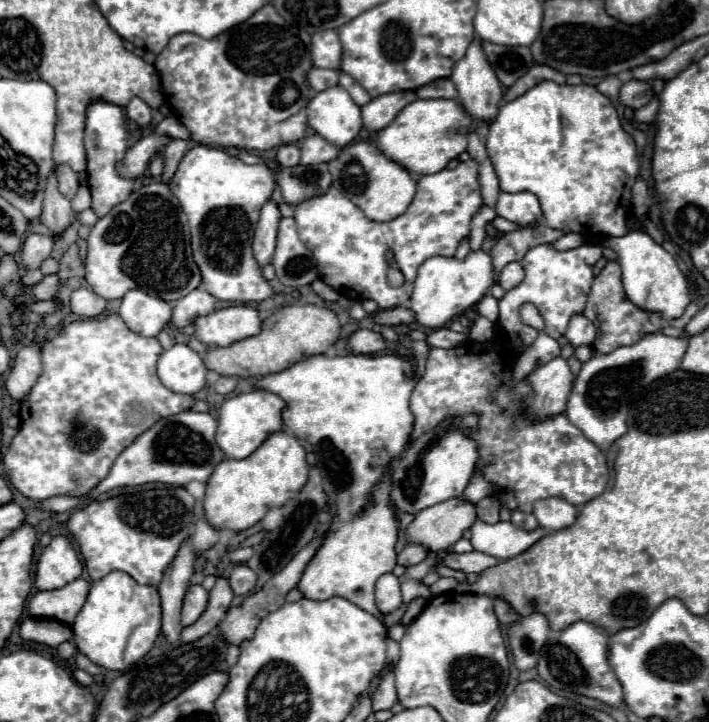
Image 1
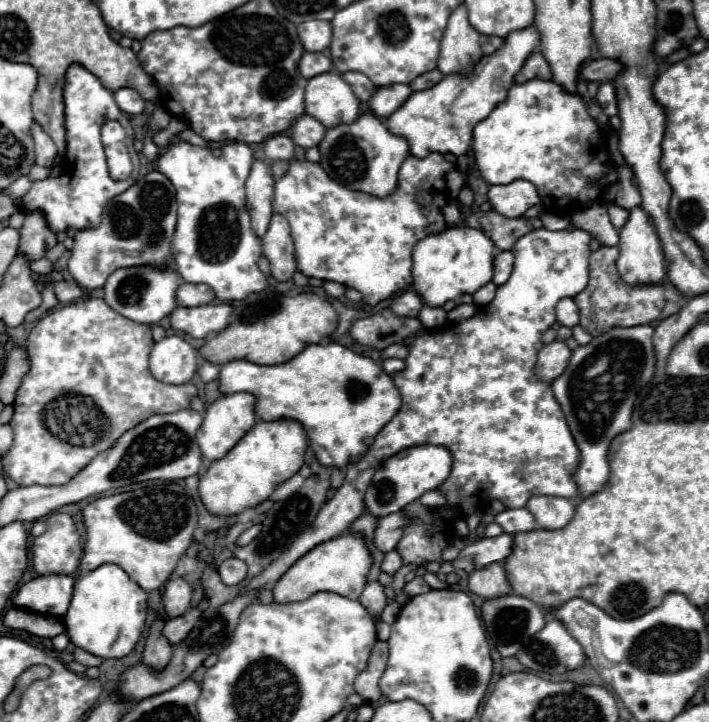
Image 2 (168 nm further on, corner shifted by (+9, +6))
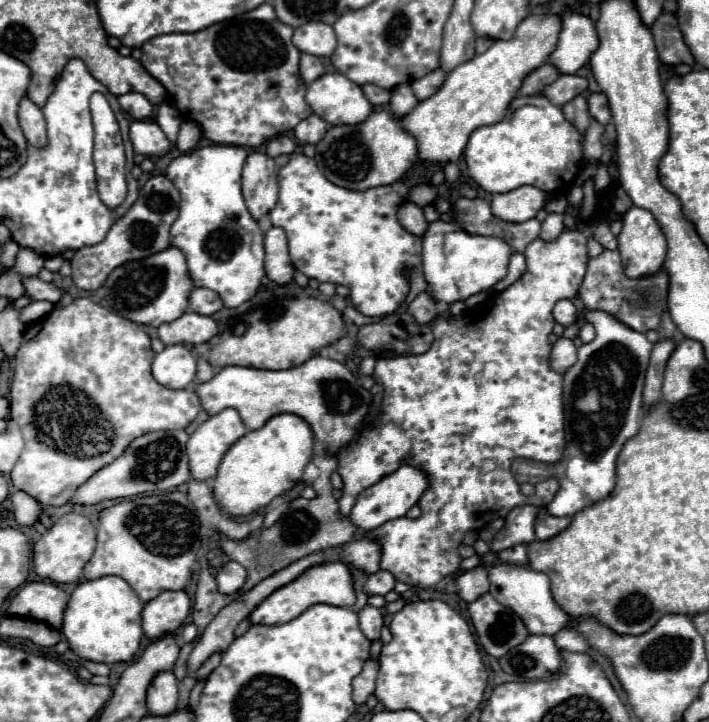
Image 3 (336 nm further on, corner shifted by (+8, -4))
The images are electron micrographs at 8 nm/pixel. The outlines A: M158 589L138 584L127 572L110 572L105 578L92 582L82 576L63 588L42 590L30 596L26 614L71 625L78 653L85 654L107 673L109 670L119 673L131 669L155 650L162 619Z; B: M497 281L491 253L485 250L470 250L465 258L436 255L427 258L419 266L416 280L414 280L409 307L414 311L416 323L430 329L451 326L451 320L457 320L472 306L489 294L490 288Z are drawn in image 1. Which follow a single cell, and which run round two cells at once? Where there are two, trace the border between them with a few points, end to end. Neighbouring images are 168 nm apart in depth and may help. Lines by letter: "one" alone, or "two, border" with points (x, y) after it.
A: two, border (91, 582), (88, 594), (72, 625)
B: one

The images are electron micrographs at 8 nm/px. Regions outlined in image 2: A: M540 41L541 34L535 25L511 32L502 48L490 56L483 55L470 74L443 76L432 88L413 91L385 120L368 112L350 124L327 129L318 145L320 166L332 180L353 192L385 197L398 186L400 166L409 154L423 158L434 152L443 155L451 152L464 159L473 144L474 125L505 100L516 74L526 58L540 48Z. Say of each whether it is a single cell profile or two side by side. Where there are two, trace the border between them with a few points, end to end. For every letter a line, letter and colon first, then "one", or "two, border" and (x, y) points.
A: two, border (384, 120), (388, 129), (399, 135), (407, 143), (409, 153)

